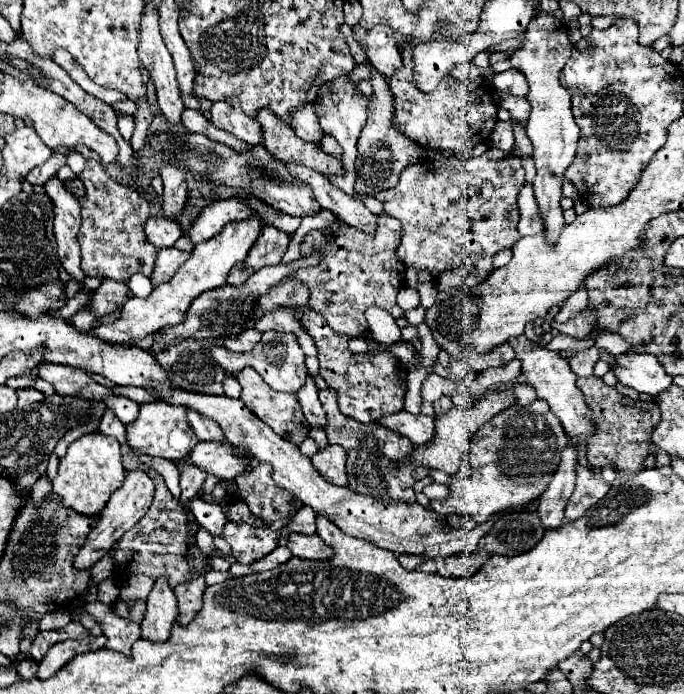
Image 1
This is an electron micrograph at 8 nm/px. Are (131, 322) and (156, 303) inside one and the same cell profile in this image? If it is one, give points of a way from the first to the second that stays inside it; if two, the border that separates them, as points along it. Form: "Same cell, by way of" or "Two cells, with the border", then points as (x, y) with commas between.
Same cell, by way of (149, 321)

